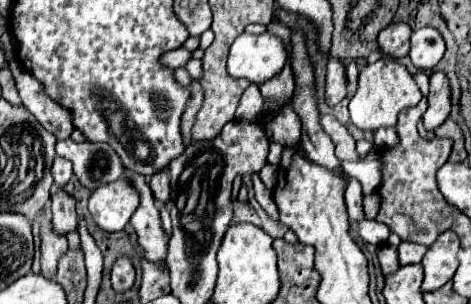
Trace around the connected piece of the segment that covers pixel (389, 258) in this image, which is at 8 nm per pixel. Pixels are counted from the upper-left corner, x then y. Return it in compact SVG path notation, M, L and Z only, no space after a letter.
M381 246L377 248L377 258L379 258L379 264L381 264L381 270L383 274L393 274L393 270L397 270L401 264L399 264L399 254L397 254L397 248L393 246Z

